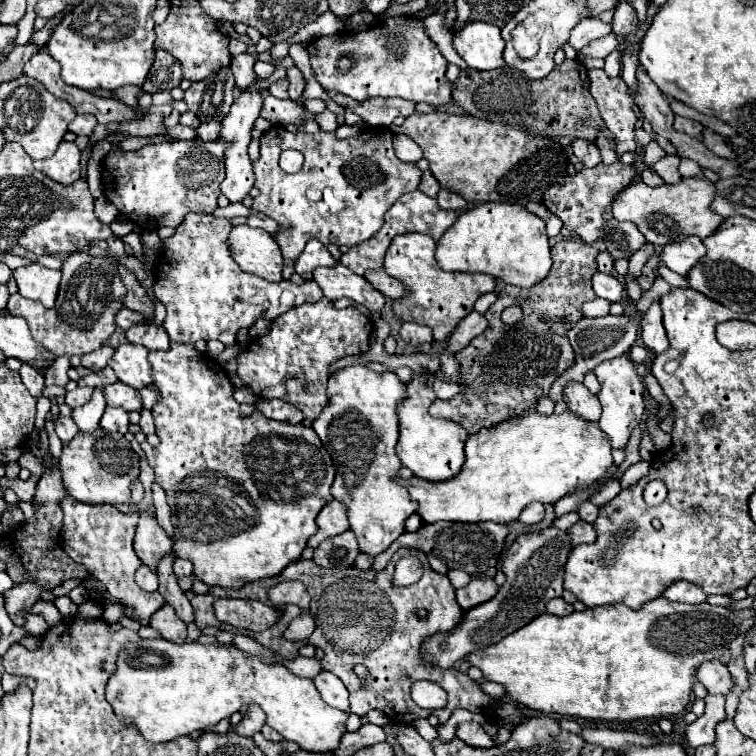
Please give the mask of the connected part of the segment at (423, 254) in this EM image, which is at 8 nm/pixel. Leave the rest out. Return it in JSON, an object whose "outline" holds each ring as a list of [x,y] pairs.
{"outline":[[[406,233],[396,236],[386,252],[384,270],[398,278],[404,288],[406,296],[398,302],[392,302],[394,314],[404,322],[416,322],[430,326],[434,332],[434,340],[442,342],[450,336],[456,324],[472,312],[474,302],[496,288],[496,280],[488,274],[464,274],[464,272],[446,272],[438,268],[434,260],[436,240],[427,234]]]}

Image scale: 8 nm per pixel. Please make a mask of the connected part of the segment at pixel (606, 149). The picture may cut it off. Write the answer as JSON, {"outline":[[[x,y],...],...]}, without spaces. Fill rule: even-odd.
{"outline":[[[599,137],[597,140],[597,145],[600,148],[602,161],[605,164],[610,165],[619,160],[619,157],[616,153],[616,144],[616,140],[610,139],[608,137]]]}

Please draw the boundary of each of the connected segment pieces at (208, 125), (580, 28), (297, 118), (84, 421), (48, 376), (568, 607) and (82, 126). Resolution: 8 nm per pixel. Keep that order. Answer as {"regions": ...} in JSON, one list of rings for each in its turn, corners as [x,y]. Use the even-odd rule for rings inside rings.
{"regions":[[[[218,120],[204,122],[197,128],[197,137],[202,140],[216,140],[218,138]]],[[[584,18],[572,32],[570,32],[570,38],[568,38],[568,44],[580,52],[584,46],[588,46],[590,42],[598,40],[598,38],[604,38],[606,34],[610,34],[612,28],[610,24],[604,24],[600,18]]],[[[268,96],[264,100],[264,106],[260,110],[260,116],[262,118],[268,118],[272,124],[280,124],[280,126],[296,124],[298,128],[302,128],[306,124],[304,112],[306,112],[306,108],[302,104],[290,100],[290,98],[278,100],[274,96]]],[[[96,388],[88,404],[72,410],[72,420],[78,424],[82,434],[94,434],[100,426],[100,418],[102,418],[104,408],[106,408],[106,402],[102,396],[102,388]]],[[[63,355],[55,360],[54,366],[46,370],[44,374],[45,386],[59,385],[65,387],[70,380],[66,374],[70,368],[69,359],[70,356]]],[[[554,598],[546,604],[546,614],[552,614],[552,616],[566,616],[572,612],[574,612],[572,604],[566,604],[562,598]]],[[[78,114],[78,116],[70,122],[68,130],[70,130],[70,132],[74,132],[74,134],[92,136],[92,132],[94,132],[94,126],[96,126],[96,124],[98,124],[98,122],[96,122],[96,118],[94,118],[92,114]]]]}

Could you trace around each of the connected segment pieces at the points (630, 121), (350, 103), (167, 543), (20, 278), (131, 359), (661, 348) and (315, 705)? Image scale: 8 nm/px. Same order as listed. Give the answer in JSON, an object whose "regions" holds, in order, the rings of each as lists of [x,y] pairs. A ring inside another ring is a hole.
{"regions":[[[[590,70],[590,94],[594,96],[604,124],[618,138],[618,152],[633,152],[636,149],[634,139],[637,117],[633,111],[634,100],[628,92],[628,86],[620,76],[608,78],[604,70]]],[[[328,92],[338,104],[356,112],[370,126],[390,126],[396,116],[410,116],[414,112],[414,102],[402,98],[370,98],[366,102],[356,102],[346,96],[338,96],[338,92]]],[[[142,510],[140,522],[136,528],[136,536],[134,536],[134,550],[136,550],[138,558],[142,560],[142,564],[156,570],[158,560],[162,556],[166,556],[166,552],[170,552],[170,548],[172,548],[172,540],[164,532],[164,528],[158,524],[156,512]]],[[[28,264],[14,270],[14,278],[18,282],[18,292],[24,298],[38,300],[46,308],[52,308],[58,296],[58,286],[62,272],[50,270],[42,264]]],[[[120,344],[116,348],[116,354],[112,356],[108,364],[120,382],[140,390],[148,384],[152,384],[152,366],[148,362],[148,348],[142,348],[138,344]]],[[[654,302],[642,318],[642,340],[644,340],[646,348],[654,350],[654,354],[662,354],[670,348],[666,330],[662,326],[662,312],[660,312],[658,302]]],[[[164,638],[140,640],[138,644],[128,644],[122,650],[122,656],[118,656],[118,668],[106,684],[106,700],[126,724],[136,724],[142,736],[150,742],[170,742],[178,736],[210,728],[222,718],[230,718],[234,712],[240,712],[244,706],[258,704],[266,712],[266,724],[286,740],[296,742],[302,750],[332,752],[336,750],[340,736],[346,732],[348,720],[346,712],[336,710],[322,700],[310,678],[300,678],[282,664],[268,664],[254,654],[238,650],[234,644],[174,644]]]]}

